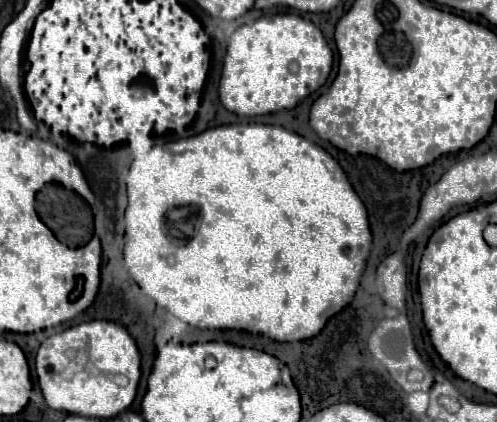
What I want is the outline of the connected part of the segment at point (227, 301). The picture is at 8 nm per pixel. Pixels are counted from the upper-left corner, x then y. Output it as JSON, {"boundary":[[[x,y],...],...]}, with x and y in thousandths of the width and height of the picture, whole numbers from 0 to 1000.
{"boundary":[[[459,294],[419,303],[394,322],[362,327],[338,341],[326,341],[326,379],[322,346],[306,351],[294,370],[274,374],[262,389],[254,417],[254,455],[258,455],[258,493],[254,493],[254,555],[249,555],[249,621],[262,654],[286,682],[294,701],[302,701],[314,720],[334,730],[354,754],[394,773],[423,782],[499,782],[515,791],[535,791],[559,810],[596,810],[636,796],[664,749],[680,744],[692,725],[712,711],[720,668],[732,645],[732,626],[744,597],[748,555],[740,536],[740,507],[700,431],[692,403],[676,379],[640,341],[584,313],[567,299],[543,294]]]}

